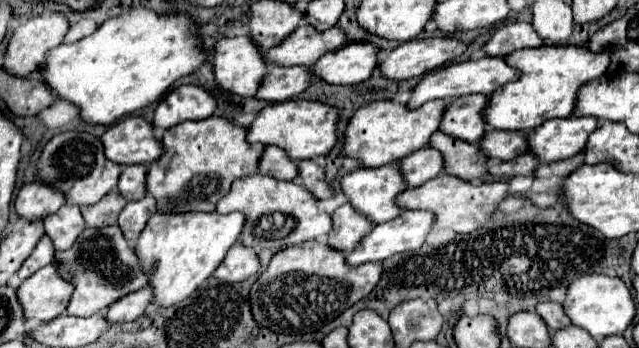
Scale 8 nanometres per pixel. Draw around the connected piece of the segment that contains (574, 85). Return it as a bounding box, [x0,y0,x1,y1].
[485,46,611,130]

